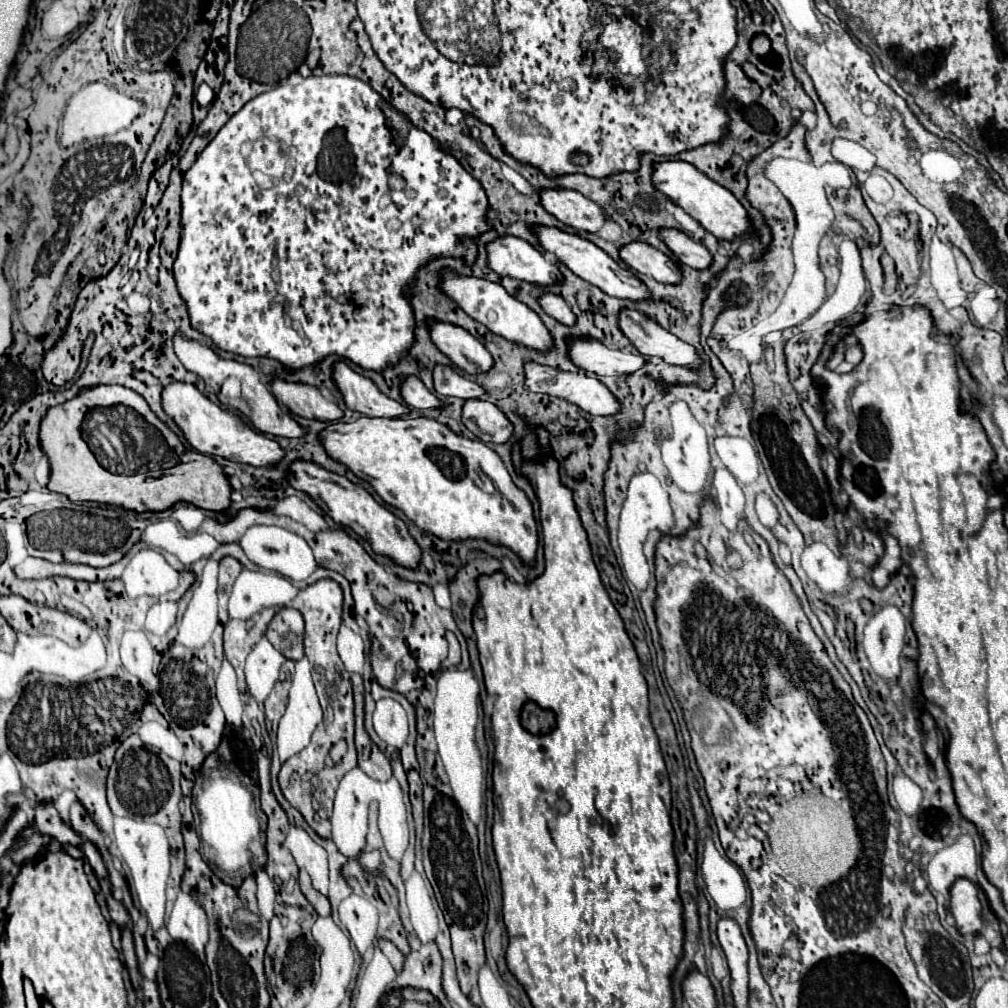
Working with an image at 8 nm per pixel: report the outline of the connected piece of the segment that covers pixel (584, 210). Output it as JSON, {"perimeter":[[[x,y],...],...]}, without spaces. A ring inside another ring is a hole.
{"perimeter":[[[544,187],[538,191],[538,195],[542,207],[548,213],[552,213],[562,223],[574,227],[576,231],[596,233],[606,221],[604,211],[578,191],[562,189],[562,187],[554,187],[554,189]]]}

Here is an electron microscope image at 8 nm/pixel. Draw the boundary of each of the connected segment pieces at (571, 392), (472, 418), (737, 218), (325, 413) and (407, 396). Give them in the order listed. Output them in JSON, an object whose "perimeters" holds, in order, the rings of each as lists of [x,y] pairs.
{"perimeters":[[[[526,363],[526,371],[524,373],[526,373],[526,385],[528,385],[530,391],[566,399],[566,401],[578,405],[580,409],[584,409],[586,413],[592,413],[592,415],[614,415],[620,409],[616,397],[598,379],[586,377],[584,371],[568,373],[568,371],[560,371],[560,369],[548,367],[548,365],[540,365],[540,363]]],[[[484,399],[464,401],[462,423],[484,443],[504,443],[512,435],[512,423],[506,419],[506,415],[494,403]]],[[[662,161],[652,165],[652,183],[658,191],[662,191],[670,201],[680,205],[690,217],[694,217],[706,231],[720,239],[732,241],[748,231],[750,221],[746,209],[738,203],[738,199],[722,185],[712,181],[708,175],[698,171],[692,163],[686,161]]],[[[272,377],[270,381],[272,395],[294,415],[306,417],[306,419],[318,419],[318,421],[338,421],[342,417],[342,411],[336,403],[326,401],[318,387],[312,387],[308,383],[290,383],[280,377]]],[[[408,375],[402,381],[402,399],[406,401],[406,405],[416,409],[430,409],[442,405],[442,401],[432,395],[416,375]]]]}

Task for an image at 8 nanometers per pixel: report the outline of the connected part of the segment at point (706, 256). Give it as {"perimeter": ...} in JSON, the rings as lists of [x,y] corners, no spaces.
{"perimeter":[[[662,227],[660,231],[662,241],[668,245],[668,249],[678,257],[678,261],[682,261],[688,267],[694,269],[706,269],[712,261],[712,255],[708,253],[708,249],[702,243],[696,243],[690,235],[686,235],[680,229],[674,227]]]}

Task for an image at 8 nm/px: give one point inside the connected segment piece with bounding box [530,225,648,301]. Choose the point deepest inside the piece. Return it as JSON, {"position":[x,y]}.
{"position":[580,256]}

